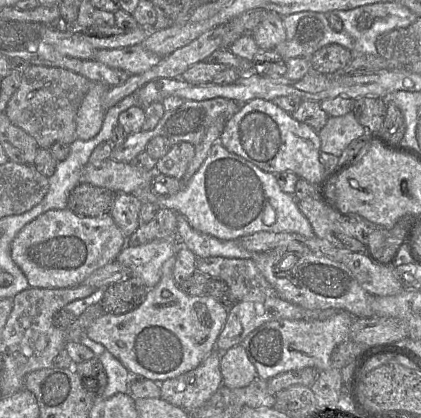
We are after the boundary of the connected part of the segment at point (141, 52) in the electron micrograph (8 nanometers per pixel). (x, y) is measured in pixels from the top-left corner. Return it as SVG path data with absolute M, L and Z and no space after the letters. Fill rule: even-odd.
M142 45L116 49L101 49L95 54L95 60L109 67L124 70L130 75L141 74L157 65L162 58Z

